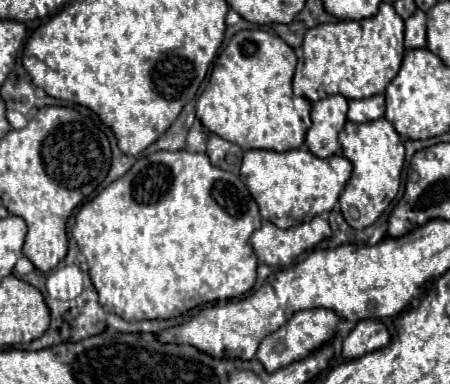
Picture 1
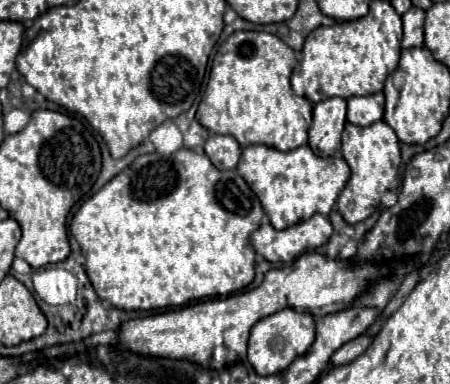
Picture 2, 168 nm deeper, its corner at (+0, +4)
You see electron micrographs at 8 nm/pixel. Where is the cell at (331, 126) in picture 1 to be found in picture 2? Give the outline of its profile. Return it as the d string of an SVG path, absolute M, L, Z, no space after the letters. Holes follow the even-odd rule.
M326 98L314 104L312 126L308 130L308 146L316 156L332 156L340 148L340 134L346 124L346 100Z

